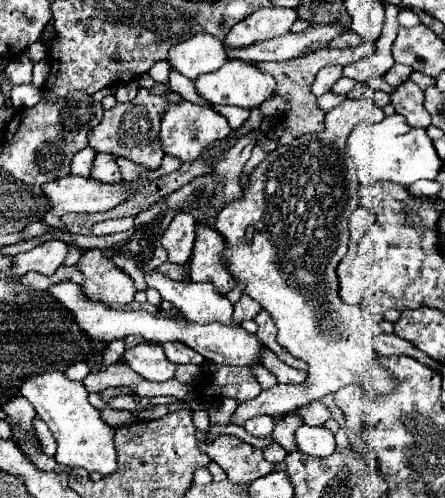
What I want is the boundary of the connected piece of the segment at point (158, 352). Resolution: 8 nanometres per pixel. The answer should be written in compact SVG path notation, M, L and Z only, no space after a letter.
M138 344L124 352L124 362L142 378L152 382L166 382L174 378L176 366L164 356L160 344Z

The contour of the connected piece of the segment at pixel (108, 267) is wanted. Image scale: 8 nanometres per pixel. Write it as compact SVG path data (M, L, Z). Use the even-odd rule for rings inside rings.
M84 250L80 260L74 264L84 276L82 294L88 300L102 302L108 308L128 306L134 300L134 284L130 276L124 276L110 260L104 260L100 250Z

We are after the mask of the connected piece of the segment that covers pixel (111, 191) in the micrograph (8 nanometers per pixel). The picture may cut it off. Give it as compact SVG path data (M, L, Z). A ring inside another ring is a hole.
M74 174L60 178L60 180L52 180L52 182L44 184L42 188L52 204L52 212L48 212L48 216L44 216L44 222L50 226L58 226L58 228L62 228L62 222L60 222L62 214L66 214L66 212L106 212L106 210L126 202L128 192L130 192L126 188L124 180L108 184L108 182L100 182L100 180L84 178L84 176L74 176Z

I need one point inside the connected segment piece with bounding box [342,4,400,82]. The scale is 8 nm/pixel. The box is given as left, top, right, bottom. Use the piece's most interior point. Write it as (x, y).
(380, 61)

